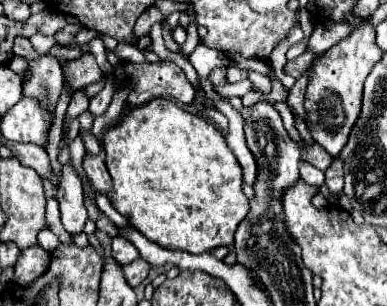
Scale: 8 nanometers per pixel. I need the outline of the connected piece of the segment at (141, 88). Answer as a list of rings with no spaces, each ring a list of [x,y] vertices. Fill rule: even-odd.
[[[160,61],[156,65],[124,63],[124,67],[128,77],[136,79],[136,87],[128,95],[128,105],[132,107],[148,103],[150,99],[156,99],[156,97],[172,97],[188,105],[196,95],[184,71],[174,63],[168,63],[168,61]]]

